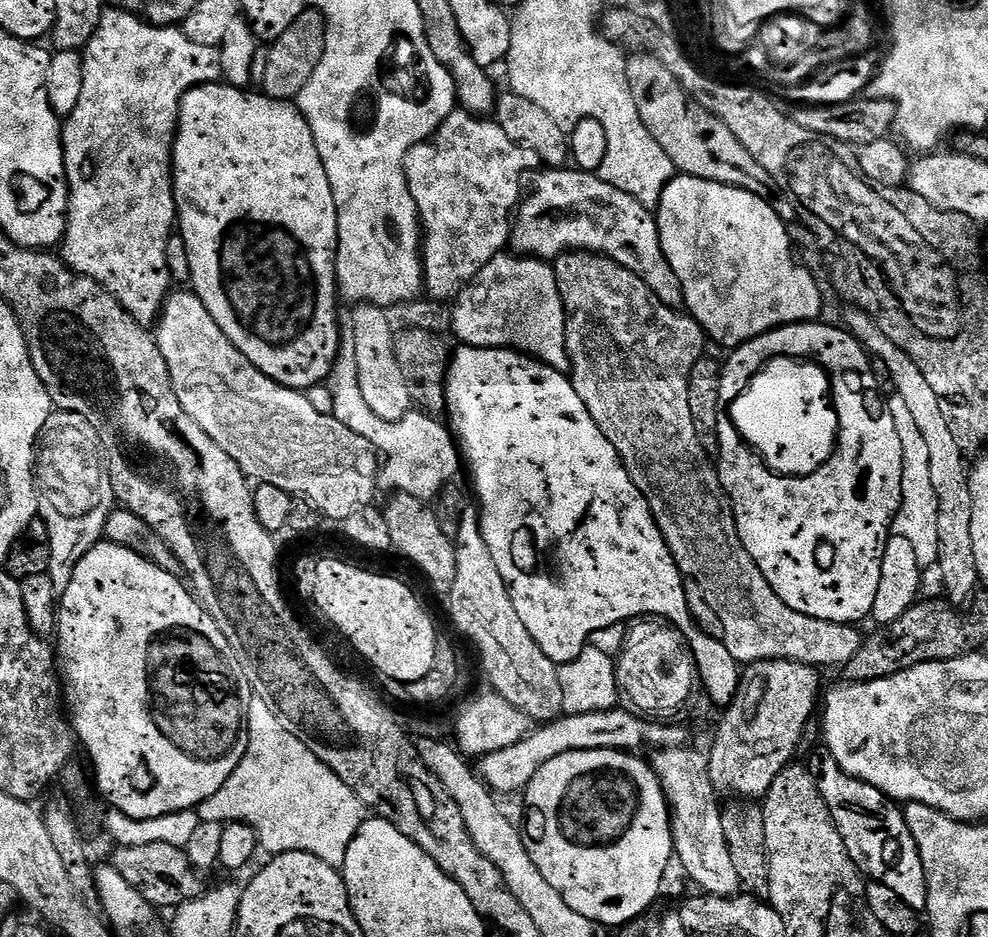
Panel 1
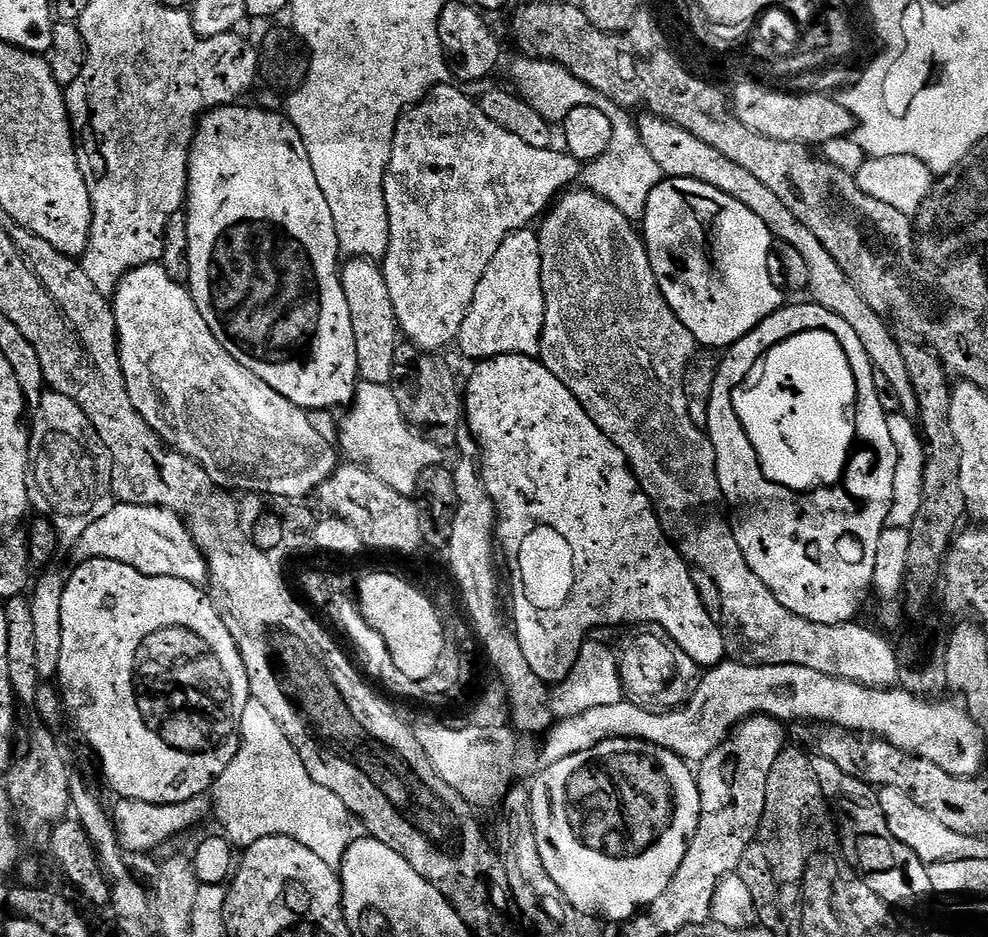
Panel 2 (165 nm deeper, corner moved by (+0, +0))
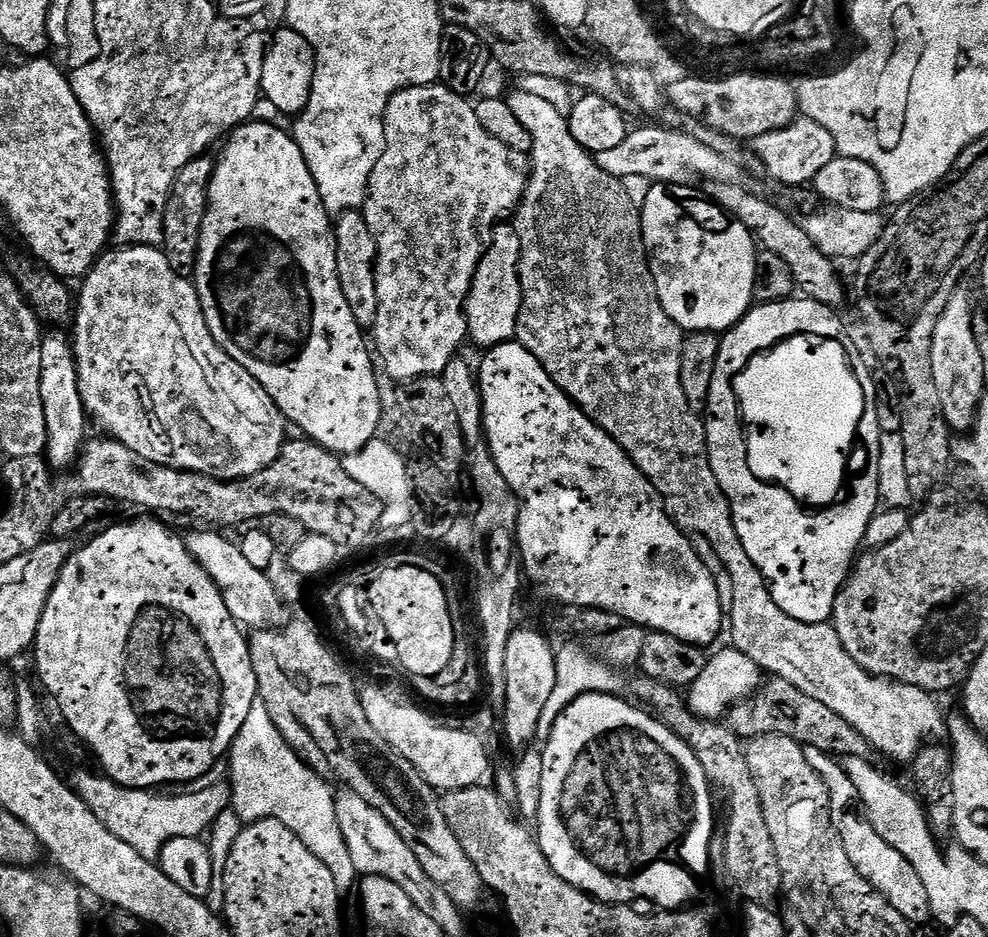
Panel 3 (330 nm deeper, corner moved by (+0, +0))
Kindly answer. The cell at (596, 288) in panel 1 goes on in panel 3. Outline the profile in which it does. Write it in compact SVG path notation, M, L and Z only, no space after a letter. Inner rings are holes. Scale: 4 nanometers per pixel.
M513 92L513 96L507 97L510 110L514 110L514 118L518 118L532 135L528 185L514 213L514 227L521 240L521 310L515 343L530 350L572 403L622 446L634 466L638 466L653 484L657 494L663 496L668 517L681 532L701 536L712 547L732 583L730 628L732 624L731 643L736 649L765 673L798 686L802 694L818 698L818 702L830 706L838 718L846 718L846 722L866 738L869 749L876 751L877 748L882 755L907 765L921 747L945 735L946 716L936 705L937 697L918 686L885 680L883 676L862 670L842 646L831 623L798 622L774 602L758 566L750 562L750 554L746 554L746 546L742 546L742 538L738 538L728 499L718 486L718 478L714 478L704 420L690 410L686 396L682 394L680 367L686 333L672 321L670 314L666 314L658 298L658 286L654 286L654 274L648 265L648 251L644 245L641 205L632 199L625 181L606 174L606 170L596 165L595 155L574 142L566 117L558 114L550 102L535 94Z

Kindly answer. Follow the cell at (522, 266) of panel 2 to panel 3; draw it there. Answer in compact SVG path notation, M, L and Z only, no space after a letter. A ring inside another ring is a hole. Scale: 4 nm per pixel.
M506 222L497 224L490 234L483 258L475 268L464 307L469 341L482 350L509 343L515 337L521 310L520 258L521 240L515 227Z

